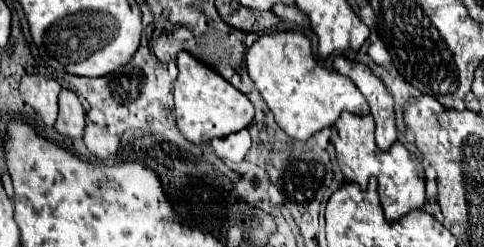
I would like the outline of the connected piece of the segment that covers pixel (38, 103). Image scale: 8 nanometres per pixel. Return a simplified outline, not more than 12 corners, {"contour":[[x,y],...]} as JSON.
{"contour":[[27,74],[21,96],[43,118],[57,120],[61,84]]}

